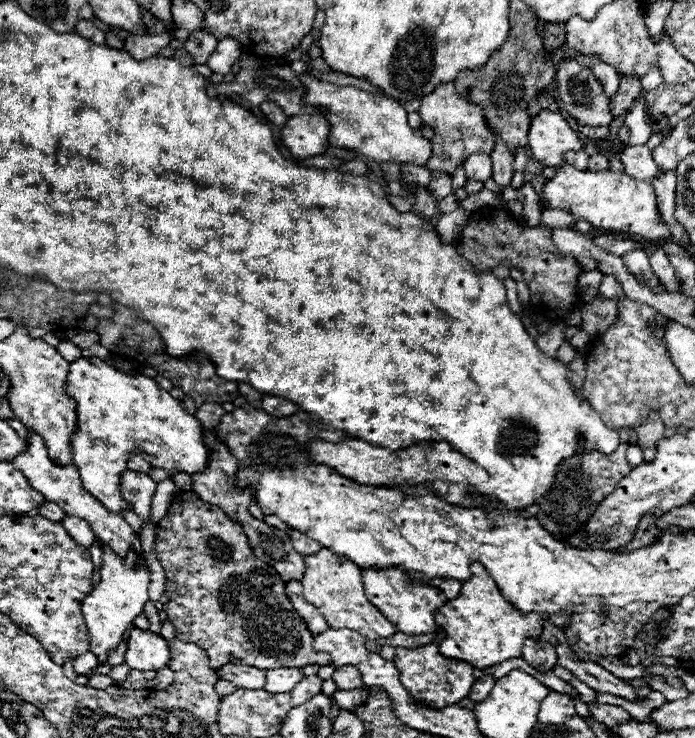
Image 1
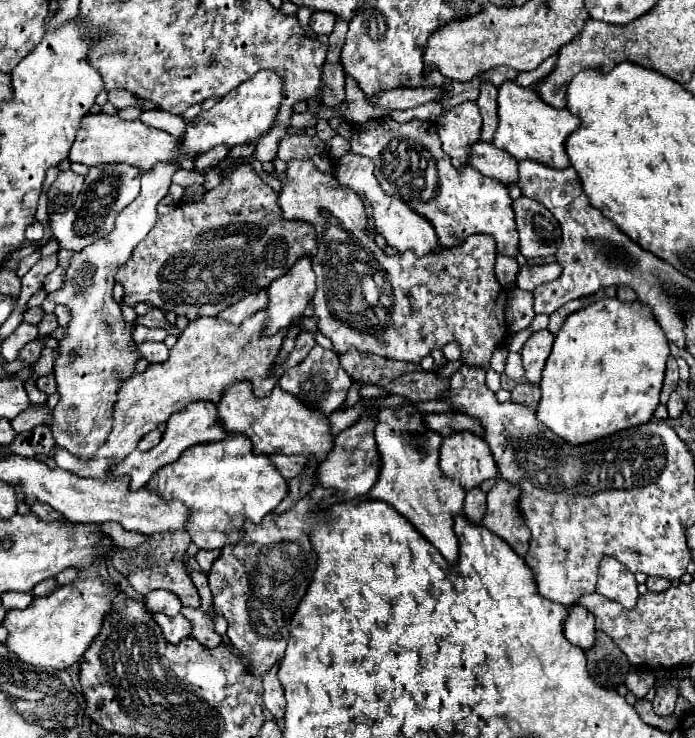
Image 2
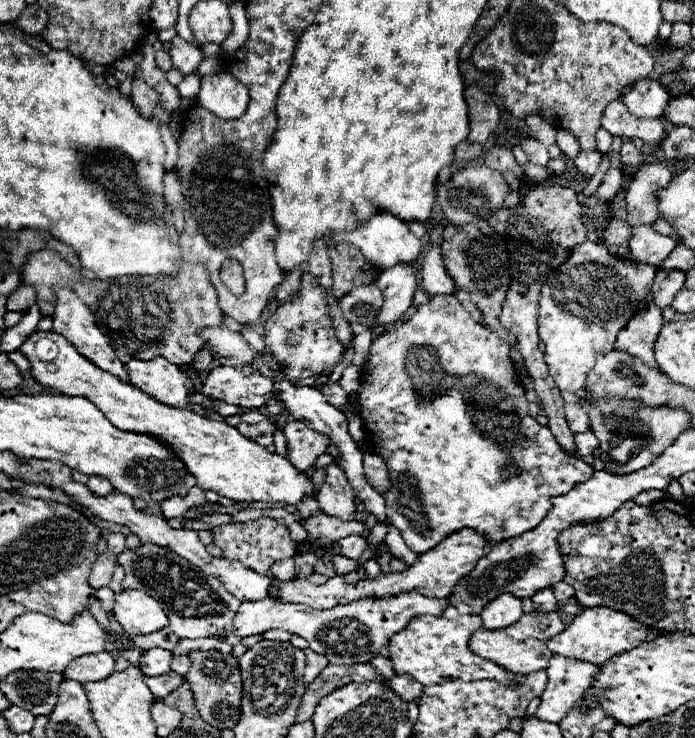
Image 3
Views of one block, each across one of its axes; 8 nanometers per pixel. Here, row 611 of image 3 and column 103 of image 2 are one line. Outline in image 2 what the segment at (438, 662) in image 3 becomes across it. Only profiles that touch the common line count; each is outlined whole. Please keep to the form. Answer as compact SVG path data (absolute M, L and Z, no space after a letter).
M260 310L254 316L248 316L242 324L230 324L220 316L202 316L190 320L186 330L180 334L178 342L170 350L170 358L166 362L150 364L146 372L134 374L122 384L122 388L118 390L118 402L112 412L112 432L96 456L124 460L124 456L128 456L138 446L144 434L156 430L160 424L166 424L174 412L186 408L184 404L196 400L208 400L216 404L224 388L228 384L234 384L236 380L250 380L254 384L256 396L268 396L272 388L278 384L282 372L300 364L308 356L310 348L316 346L316 332L308 330L306 320L302 320L300 332L296 336L296 346L290 352L288 360L280 366L274 366L274 360L278 358L278 352L290 326L282 328L274 336L264 336L266 318L268 312Z

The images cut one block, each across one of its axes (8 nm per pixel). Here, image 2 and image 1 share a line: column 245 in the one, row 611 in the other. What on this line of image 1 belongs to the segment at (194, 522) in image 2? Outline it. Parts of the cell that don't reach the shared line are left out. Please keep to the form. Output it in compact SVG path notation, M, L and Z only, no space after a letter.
M472 562L470 572L472 578L462 582L460 596L456 600L448 600L444 608L436 610L436 624L446 634L440 644L440 654L464 660L474 668L484 668L510 658L520 658L524 640L538 638L542 634L544 620L536 612L524 614L516 606L510 606L510 602L502 598L502 592L482 564Z

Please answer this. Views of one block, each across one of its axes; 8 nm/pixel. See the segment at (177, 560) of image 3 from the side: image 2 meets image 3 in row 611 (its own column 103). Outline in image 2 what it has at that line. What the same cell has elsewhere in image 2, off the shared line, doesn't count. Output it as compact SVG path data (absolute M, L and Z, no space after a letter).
M100 164L94 168L88 168L88 174L84 178L84 188L78 194L78 200L74 206L64 214L50 214L48 226L54 232L56 240L62 248L68 250L82 250L96 240L108 236L114 230L116 214L128 206L140 192L140 168L130 164Z

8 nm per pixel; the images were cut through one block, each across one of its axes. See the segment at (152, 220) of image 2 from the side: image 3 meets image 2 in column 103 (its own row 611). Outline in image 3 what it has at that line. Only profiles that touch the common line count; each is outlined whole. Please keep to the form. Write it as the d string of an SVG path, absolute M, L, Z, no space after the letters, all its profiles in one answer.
M416 590L400 592L392 598L360 598L350 604L340 604L330 610L314 610L304 608L300 604L288 604L278 600L262 600L262 602L242 602L240 612L236 614L234 626L238 636L252 636L262 634L266 630L286 630L290 634L298 634L308 642L316 654L324 654L330 664L366 664L374 656L382 654L388 646L390 638L406 628L406 624L422 614L440 616L450 606L450 598L428 598Z

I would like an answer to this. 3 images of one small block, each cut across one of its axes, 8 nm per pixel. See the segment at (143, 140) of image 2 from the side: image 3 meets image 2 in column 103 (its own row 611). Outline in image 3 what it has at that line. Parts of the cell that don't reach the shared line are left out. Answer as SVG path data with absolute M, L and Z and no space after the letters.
M122 590L114 596L116 620L128 634L148 634L168 626L168 616L152 596L142 590Z

